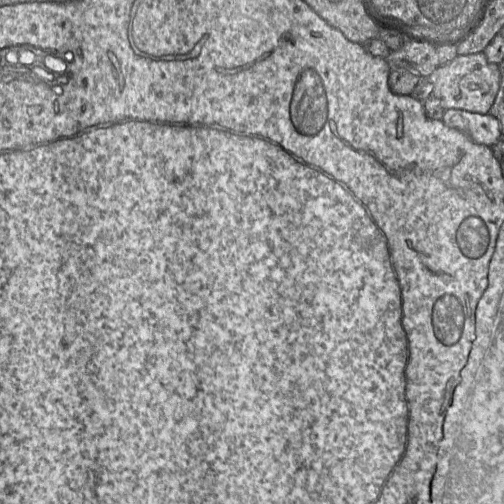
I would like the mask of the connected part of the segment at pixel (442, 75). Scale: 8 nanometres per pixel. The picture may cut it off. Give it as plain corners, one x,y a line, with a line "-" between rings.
483,52
457,55
452,61
438,66
428,79
433,84
432,96
438,98
445,110
461,109
488,114
500,86
498,64
488,62

